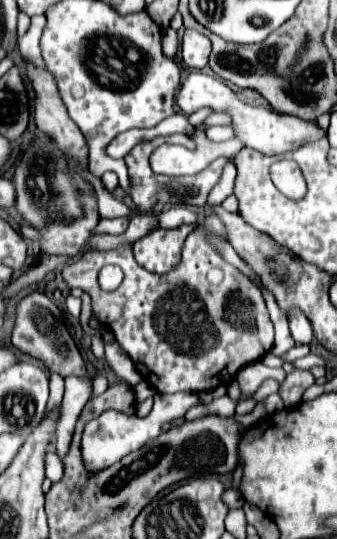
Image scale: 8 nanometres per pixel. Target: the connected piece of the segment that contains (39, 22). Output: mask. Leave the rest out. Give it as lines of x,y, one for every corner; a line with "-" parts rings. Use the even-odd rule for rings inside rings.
32,16
32,24
28,28
28,32
18,38
18,48
20,48
20,54
30,60
36,68
42,68
46,70
46,62
42,58
42,50
40,50
40,38
42,38
42,32
46,28
46,18
44,16

